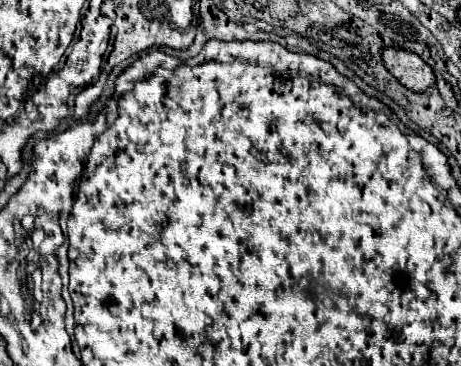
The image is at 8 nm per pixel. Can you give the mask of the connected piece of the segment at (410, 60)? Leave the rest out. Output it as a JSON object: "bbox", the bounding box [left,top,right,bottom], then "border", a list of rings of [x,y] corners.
{"bbox":[382,47,436,91],"border":[[[384,47],[382,49],[382,61],[384,67],[408,89],[412,91],[424,91],[428,85],[436,85],[432,67],[428,67],[416,53],[396,49],[396,47]]]}

